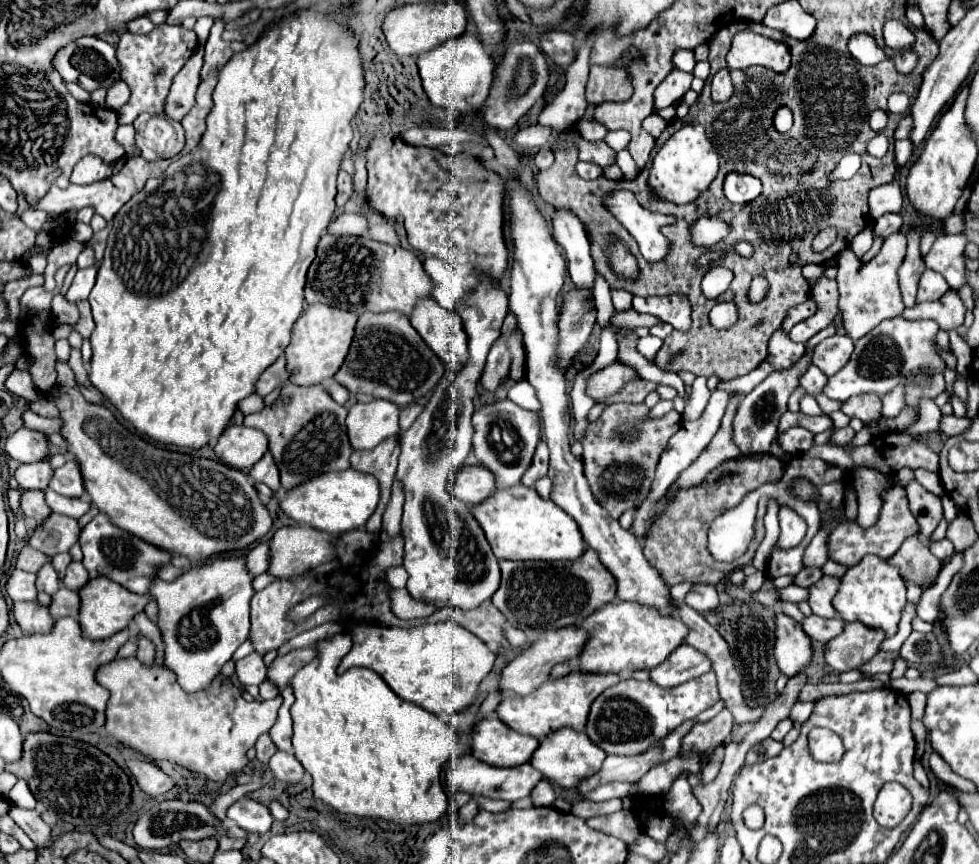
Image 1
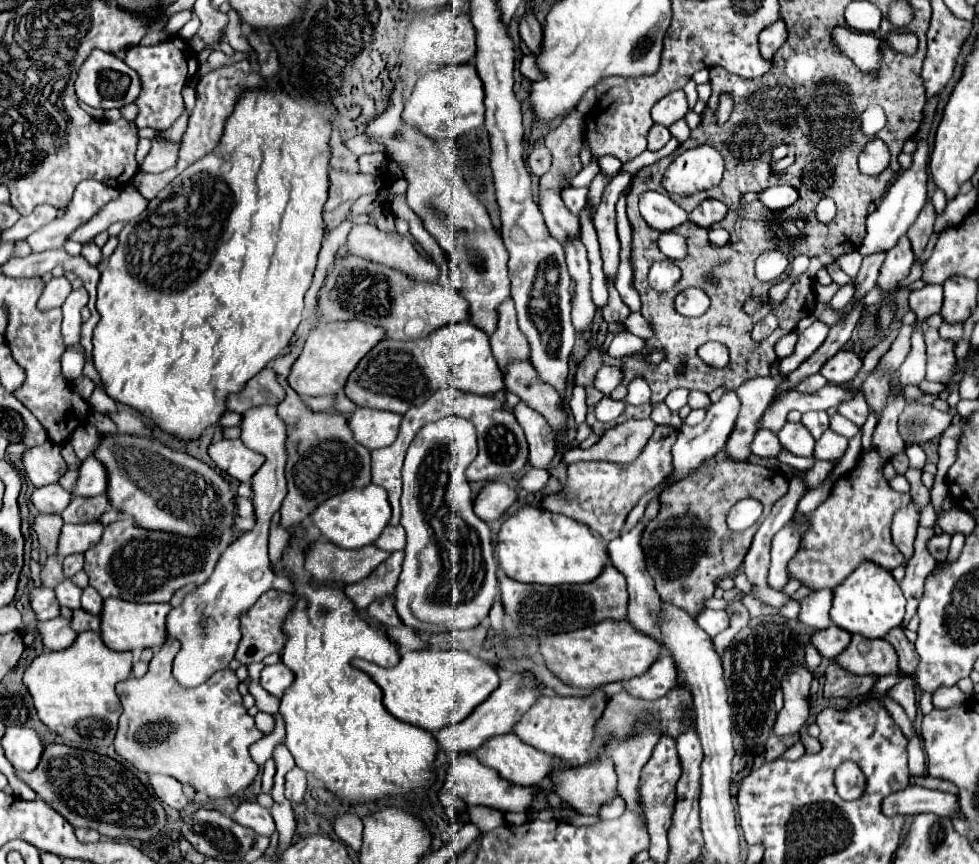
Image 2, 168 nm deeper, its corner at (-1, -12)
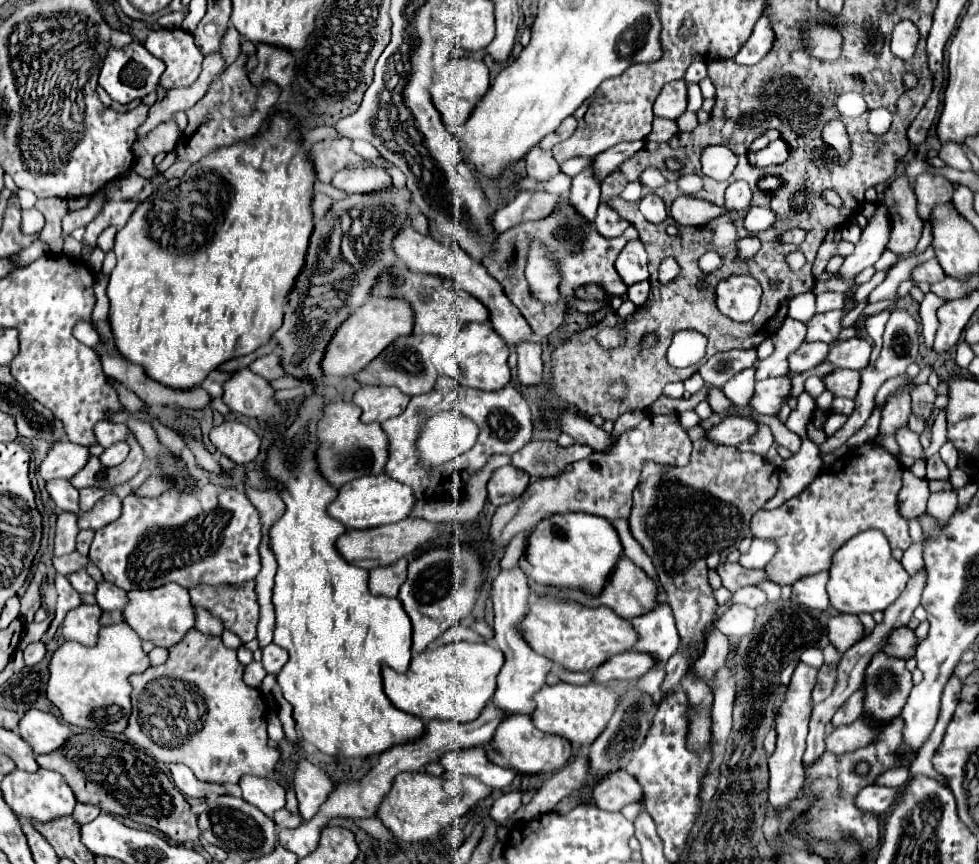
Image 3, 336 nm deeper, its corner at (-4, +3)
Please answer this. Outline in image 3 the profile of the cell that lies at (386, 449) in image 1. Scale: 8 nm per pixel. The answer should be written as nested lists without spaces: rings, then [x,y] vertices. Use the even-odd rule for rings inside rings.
[[[441,374],[437,378],[435,388],[429,394],[413,396],[409,406],[405,408],[405,412],[401,416],[385,420],[381,424],[381,428],[387,432],[389,448],[391,448],[391,456],[385,466],[385,472],[387,472],[387,476],[391,476],[395,480],[403,480],[403,484],[411,484],[411,488],[415,488],[415,498],[429,498],[439,492],[459,496],[461,490],[467,486],[467,480],[477,470],[481,470],[491,456],[495,456],[495,454],[511,456],[517,450],[521,450],[527,442],[531,442],[531,436],[533,436],[531,412],[519,390],[515,390],[513,386],[507,386],[499,392],[479,392],[473,388],[459,386],[453,378],[449,378],[445,374]],[[447,410],[455,410],[455,412],[469,416],[479,426],[479,438],[477,438],[477,444],[469,452],[465,452],[465,454],[457,456],[455,460],[429,472],[427,466],[423,466],[417,458],[417,438],[419,438],[419,432],[423,430],[427,418],[431,418],[439,412],[447,412]]]

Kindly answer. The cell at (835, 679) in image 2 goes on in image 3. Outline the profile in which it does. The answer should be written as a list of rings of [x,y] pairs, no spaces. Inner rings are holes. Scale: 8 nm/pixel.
[[[827,664],[821,666],[817,684],[815,684],[813,694],[811,694],[813,704],[819,704],[821,700],[825,700],[825,698],[831,694],[831,690],[833,690],[833,686],[835,686],[835,668],[837,668],[837,666],[827,666]]]

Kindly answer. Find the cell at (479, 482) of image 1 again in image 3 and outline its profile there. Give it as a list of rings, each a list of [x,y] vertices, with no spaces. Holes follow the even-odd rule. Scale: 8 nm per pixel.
[[[513,464],[497,468],[489,482],[487,482],[487,492],[489,492],[489,502],[493,506],[503,506],[515,498],[519,498],[525,488],[529,486],[529,474],[515,468]]]

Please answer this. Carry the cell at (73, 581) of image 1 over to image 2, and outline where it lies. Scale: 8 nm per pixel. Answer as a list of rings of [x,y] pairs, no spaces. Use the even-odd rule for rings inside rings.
[[[86,587],[82,591],[82,609],[92,613],[92,615],[98,615],[100,613],[100,607],[102,607],[102,597],[98,595],[98,591],[94,587]]]

